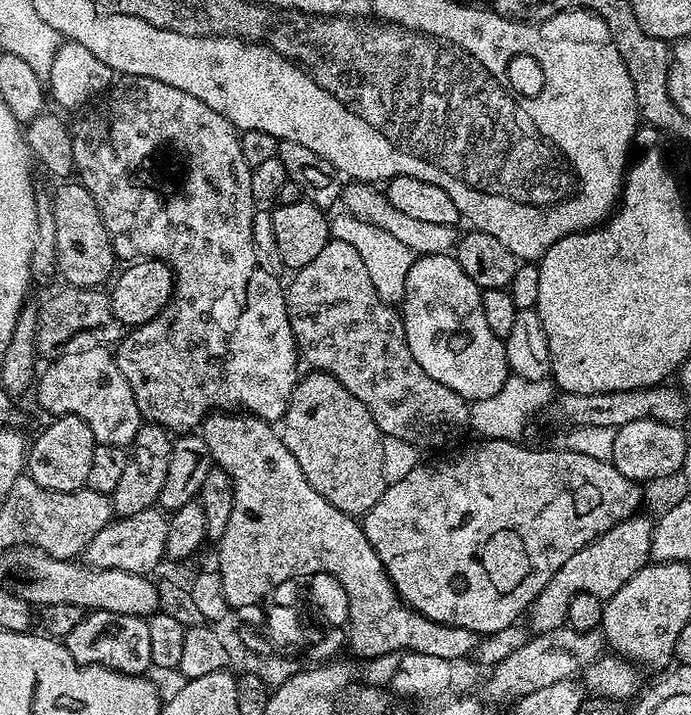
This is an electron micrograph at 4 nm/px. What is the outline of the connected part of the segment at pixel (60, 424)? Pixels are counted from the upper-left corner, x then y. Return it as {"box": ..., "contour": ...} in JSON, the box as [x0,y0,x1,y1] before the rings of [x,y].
{"box":[26,416,97,492],"contour":[[[58,416],[55,417],[40,433],[36,436],[36,441],[31,441],[30,447],[26,452],[26,472],[31,476],[38,486],[42,486],[51,492],[73,492],[85,487],[88,483],[90,474],[90,461],[94,458],[94,450],[97,443],[90,426],[82,418],[77,416]]]}

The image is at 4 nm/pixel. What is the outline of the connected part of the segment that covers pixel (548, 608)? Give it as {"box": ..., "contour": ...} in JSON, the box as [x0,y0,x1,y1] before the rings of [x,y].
{"box":[530,514,653,634],"contour":[[[644,514],[631,516],[629,520],[620,520],[598,539],[591,540],[585,548],[578,550],[574,558],[562,562],[558,574],[550,578],[550,582],[538,594],[535,604],[530,609],[531,631],[537,634],[565,627],[570,598],[574,594],[589,592],[605,602],[614,594],[618,594],[618,590],[622,590],[622,586],[630,582],[632,575],[649,563],[652,553],[652,525],[653,521],[647,520]]]}

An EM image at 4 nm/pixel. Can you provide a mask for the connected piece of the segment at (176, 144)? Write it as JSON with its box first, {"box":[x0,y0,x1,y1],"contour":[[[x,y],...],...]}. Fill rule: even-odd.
{"box":[72,76,294,430],"contour":[[[130,76],[123,81],[125,84],[119,82],[113,83],[107,89],[106,95],[99,101],[100,105],[81,122],[80,125],[75,125],[72,134],[72,145],[74,146],[74,162],[76,163],[76,172],[82,174],[82,183],[86,190],[90,190],[90,194],[94,198],[94,202],[98,206],[98,210],[102,214],[102,222],[108,228],[110,234],[110,242],[112,249],[116,251],[117,257],[124,262],[135,262],[141,258],[151,258],[153,260],[162,260],[172,270],[174,283],[172,286],[172,299],[169,300],[168,305],[161,310],[161,312],[150,321],[149,324],[141,324],[138,330],[132,330],[127,333],[119,341],[118,347],[115,349],[114,355],[118,362],[118,370],[122,370],[122,378],[126,378],[126,382],[132,387],[132,396],[140,403],[140,414],[145,421],[154,422],[158,426],[167,428],[169,430],[192,430],[197,427],[198,422],[203,421],[206,414],[211,413],[213,410],[222,412],[233,411],[234,406],[237,409],[243,410],[245,413],[257,416],[262,420],[269,422],[280,422],[284,418],[284,409],[290,402],[292,397],[292,389],[294,387],[294,375],[292,376],[292,352],[294,356],[294,337],[292,335],[292,327],[286,323],[284,314],[284,292],[278,290],[276,292],[276,280],[272,276],[268,276],[268,272],[264,268],[260,268],[262,257],[259,252],[255,251],[252,247],[252,213],[254,211],[254,201],[250,194],[250,178],[252,177],[251,171],[246,170],[244,159],[242,158],[242,146],[238,139],[238,129],[233,124],[229,124],[226,118],[222,118],[218,114],[218,110],[210,110],[205,108],[202,100],[196,100],[194,94],[189,92],[180,92],[178,86],[173,84],[158,84],[154,78],[149,76]]]}

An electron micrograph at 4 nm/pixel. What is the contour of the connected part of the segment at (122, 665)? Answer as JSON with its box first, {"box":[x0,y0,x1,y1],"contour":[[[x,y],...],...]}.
{"box":[62,611,152,676],"contour":[[[89,611],[70,634],[63,636],[62,643],[70,658],[79,664],[96,664],[123,676],[144,676],[152,668],[150,626],[142,616]]]}

